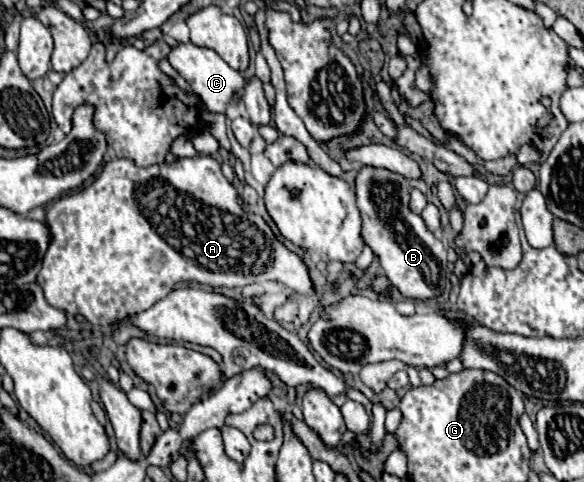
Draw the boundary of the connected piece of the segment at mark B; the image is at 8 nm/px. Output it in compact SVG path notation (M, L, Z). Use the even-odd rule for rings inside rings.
M362 167L356 175L356 207L362 215L362 241L378 257L384 275L406 297L432 299L438 297L448 285L446 249L426 229L420 215L410 209L410 185L408 181L382 167Z

